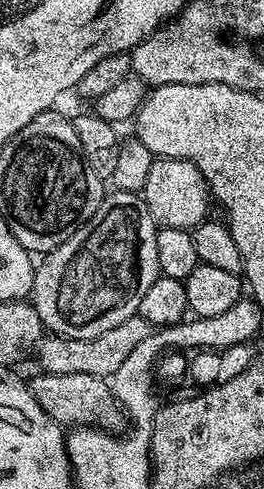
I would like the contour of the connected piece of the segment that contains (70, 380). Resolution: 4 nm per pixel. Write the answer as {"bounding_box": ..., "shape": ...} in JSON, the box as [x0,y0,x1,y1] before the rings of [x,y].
{"bounding_box":[29,372,124,431],"shape":[[[39,372],[29,380],[30,392],[49,416],[66,427],[95,426],[114,431],[124,423],[124,413],[106,379],[88,373],[48,374]]]}

